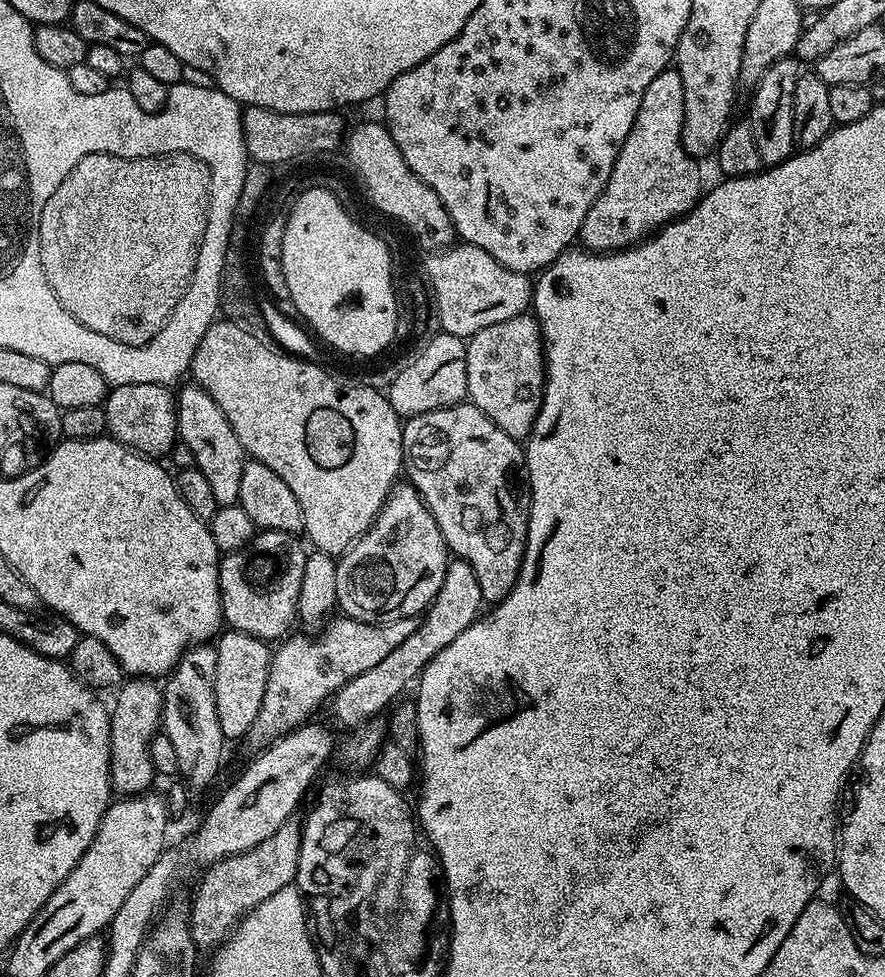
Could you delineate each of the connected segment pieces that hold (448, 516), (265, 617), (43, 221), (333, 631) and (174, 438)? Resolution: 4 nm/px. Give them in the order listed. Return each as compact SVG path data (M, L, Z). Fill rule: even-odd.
M461 402L449 408L439 408L423 412L421 416L410 416L403 421L402 431L404 433L404 468L406 469L407 483L412 484L418 490L418 494L426 502L430 514L434 514L434 522L438 522L438 530L442 530L442 538L448 543L449 553L453 557L464 560L474 570L478 578L478 586L482 586L482 598L489 605L495 606L500 603L506 594L514 586L514 582L520 577L520 567L524 561L524 547L528 541L528 515L532 505L532 491L528 488L526 469L524 467L524 448L510 434L498 430L482 410L471 402Z
M278 530L257 531L245 548L227 553L220 562L220 605L224 611L224 624L231 631L250 634L265 642L280 642L293 631L292 623L298 620L296 607L298 594L302 590L302 570L306 570L308 552L305 545L299 544L297 537L290 532Z
M168 148L168 152L160 152L150 158L118 158L108 152L102 154L86 154L70 174L66 174L62 186L50 194L50 202L42 210L40 219L40 253L42 254L42 270L46 270L46 282L50 282L50 290L62 302L84 328L94 330L99 336L117 340L137 348L148 344L154 334L164 332L168 324L172 324L172 316L176 316L176 308L184 304L184 296L188 296L188 288L192 288L192 280L196 280L196 268L200 268L200 252L204 252L204 244L208 244L208 224L212 224L212 200L216 200L216 164L208 164L204 156L196 156L196 152L188 152L188 148Z
M340 614L327 621L326 627L319 633L320 640L289 635L272 653L266 694L262 698L262 710L258 718L254 718L251 739L264 746L309 723L315 717L312 715L323 704L325 707L336 691L346 686L346 682L358 678L358 674L366 674L366 670L370 670L370 666L378 666L390 650L402 646L402 642L414 634L417 623L417 617L411 616L398 622L367 624Z
M163 384L118 386L109 391L102 407L108 423L107 435L141 456L164 458L178 442L176 396ZM164 456L164 457L160 457Z

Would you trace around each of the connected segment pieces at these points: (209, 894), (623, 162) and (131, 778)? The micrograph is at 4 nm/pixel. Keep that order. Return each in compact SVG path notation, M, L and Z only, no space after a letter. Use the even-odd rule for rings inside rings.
M296 822L283 824L266 842L240 856L228 856L219 860L203 873L204 881L192 900L188 924L197 949L215 950L228 939L233 928L247 912L253 912L270 894L289 887L295 881L300 865L301 825Z
M669 66L646 86L646 94L642 94L642 102L638 106L638 114L630 126L630 134L620 143L618 158L610 170L610 178L598 194L594 206L586 214L580 227L579 243L590 252L619 252L621 248L633 247L649 236L671 224L673 220L688 215L692 207L700 200L700 168L697 161L682 146L682 122L684 121L684 95L682 94L682 78L675 67Z
M128 678L121 683L115 696L116 705L111 705L108 721L108 769L112 791L124 798L139 796L153 787L152 779L158 776L156 765L152 763L150 738L162 728L164 693L155 679Z

